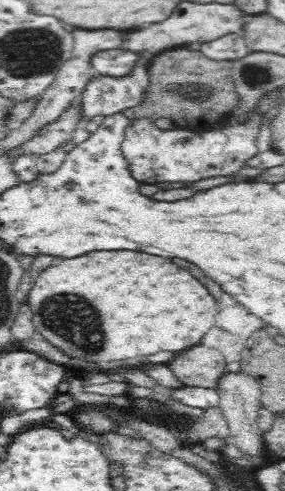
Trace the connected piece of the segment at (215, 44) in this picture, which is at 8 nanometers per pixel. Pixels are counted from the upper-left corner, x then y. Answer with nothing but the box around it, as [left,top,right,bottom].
[199,34,250,61]

